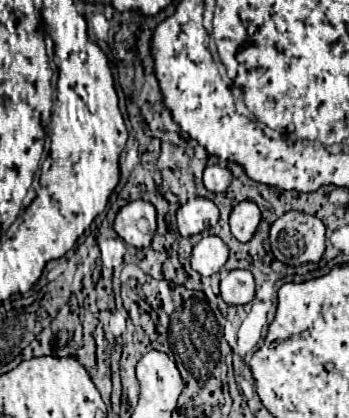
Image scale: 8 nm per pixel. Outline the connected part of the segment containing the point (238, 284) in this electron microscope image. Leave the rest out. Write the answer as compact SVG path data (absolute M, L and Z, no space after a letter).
M231 270L221 280L221 296L231 306L249 304L255 298L255 280L249 270Z

